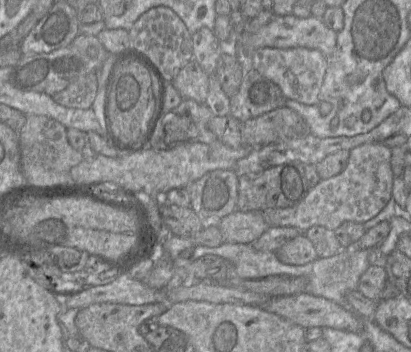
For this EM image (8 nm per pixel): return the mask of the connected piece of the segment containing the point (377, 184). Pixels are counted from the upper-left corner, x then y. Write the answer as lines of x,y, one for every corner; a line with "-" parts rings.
365,143
353,148
346,167
339,174
321,179
294,206
262,211
265,222
269,227
294,227
303,233
312,226
323,226
335,231
345,222
367,222
380,213
392,198
394,174
391,156
391,148
379,143

